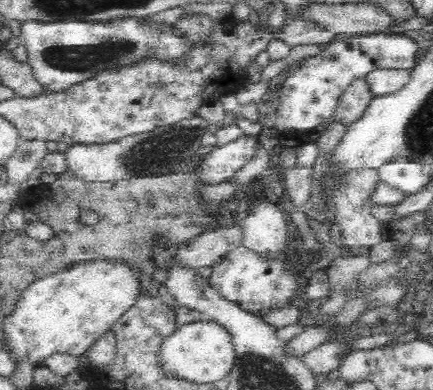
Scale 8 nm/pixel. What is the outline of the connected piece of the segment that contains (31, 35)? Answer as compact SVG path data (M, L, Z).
M66 18L62 21L21 22L21 44L28 52L28 63L36 81L44 89L60 92L94 76L105 68L137 61L150 53L158 59L181 59L189 43L176 38L168 24L145 24L143 19L126 18L112 22L82 22Z

